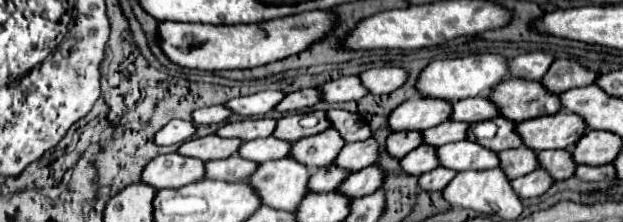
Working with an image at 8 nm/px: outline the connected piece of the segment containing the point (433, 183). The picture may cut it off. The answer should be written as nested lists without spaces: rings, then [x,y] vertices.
[[[442,166],[442,168],[434,168],[434,170],[426,172],[426,174],[422,174],[420,180],[418,180],[418,184],[420,184],[420,188],[426,190],[426,192],[444,190],[446,184],[450,182],[450,178],[454,178],[454,174],[456,174],[456,170],[446,170],[444,166]]]

